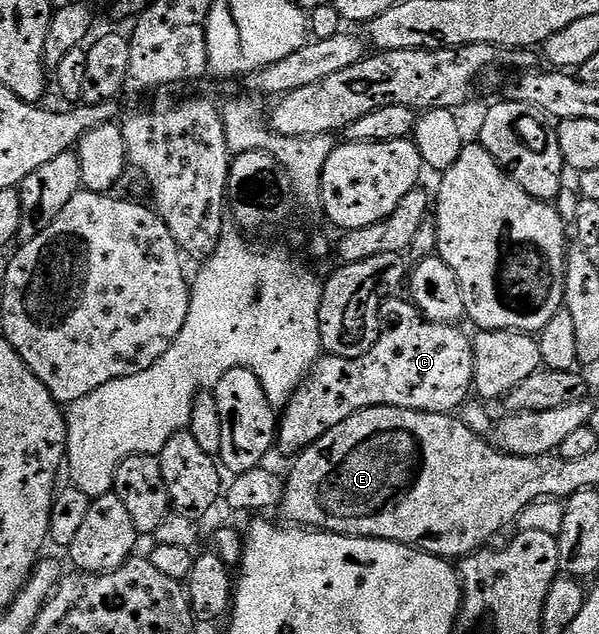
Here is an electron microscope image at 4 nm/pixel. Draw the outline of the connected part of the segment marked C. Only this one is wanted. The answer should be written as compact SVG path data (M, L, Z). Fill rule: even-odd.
M413 312L392 322L363 357L349 361L346 357L323 356L313 366L308 380L285 402L286 414L282 413L277 422L278 449L297 454L306 448L302 441L310 445L339 422L368 407L390 405L422 415L450 415L465 403L474 384L472 341L453 324L428 321L421 312Z

